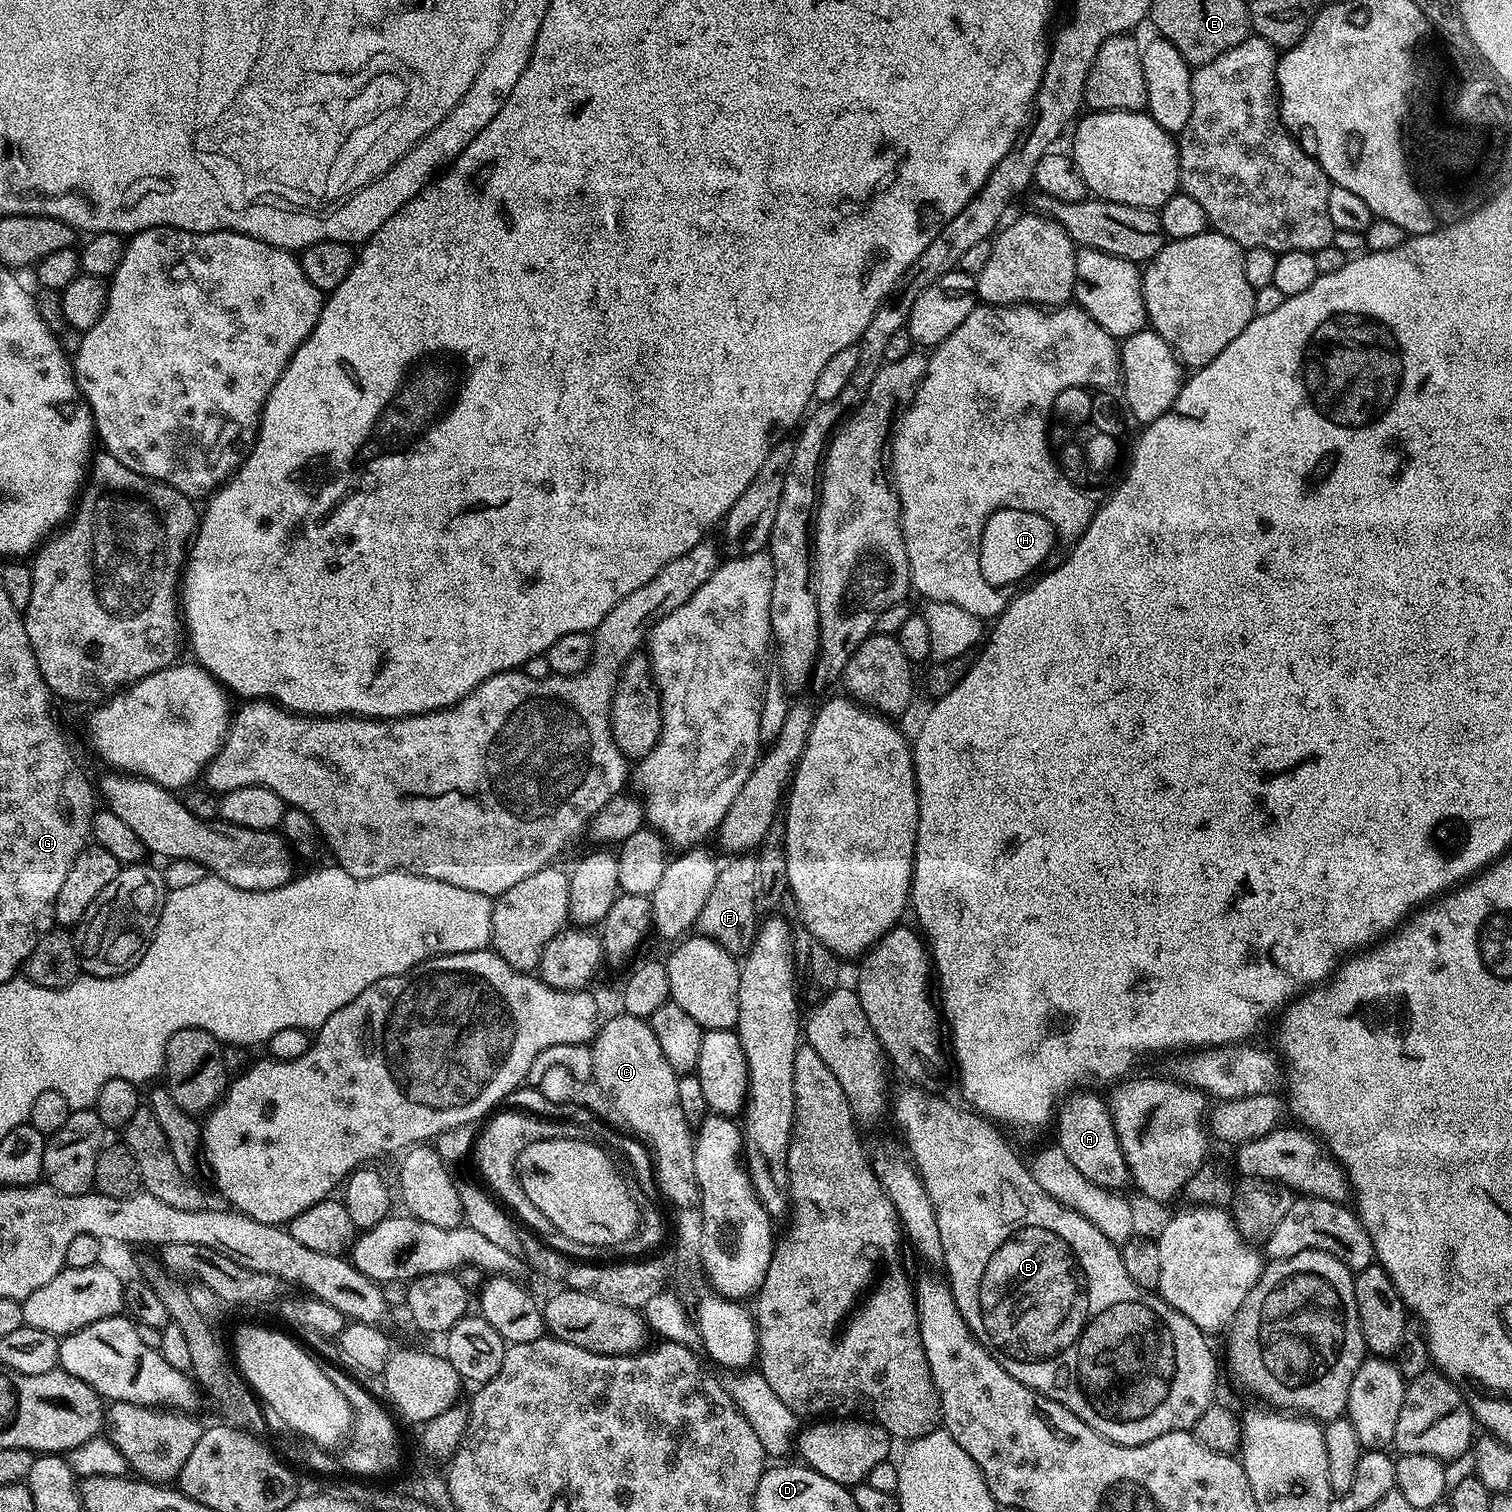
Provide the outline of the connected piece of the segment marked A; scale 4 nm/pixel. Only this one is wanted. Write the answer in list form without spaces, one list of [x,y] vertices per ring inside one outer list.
[[[1080,1092],[1072,1096],[1055,1113],[1056,1136],[1058,1146],[1074,1162],[1078,1174],[1082,1178],[1090,1178],[1103,1188],[1113,1190],[1123,1189],[1123,1184],[1129,1183],[1128,1167],[1124,1161],[1124,1155],[1120,1149],[1120,1143],[1116,1141],[1116,1131],[1112,1125],[1112,1114],[1107,1103],[1104,1104],[1092,1092]]]

